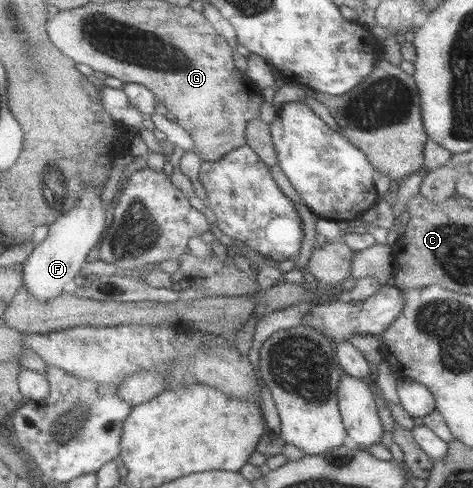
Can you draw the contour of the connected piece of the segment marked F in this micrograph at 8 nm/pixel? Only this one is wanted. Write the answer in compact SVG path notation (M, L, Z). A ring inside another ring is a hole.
M92 183L83 186L84 195L72 212L55 221L50 227L47 240L35 246L23 264L25 284L41 302L59 298L80 281L80 272L87 266L87 258L101 242L107 229L108 206L103 205L101 191L92 188Z

